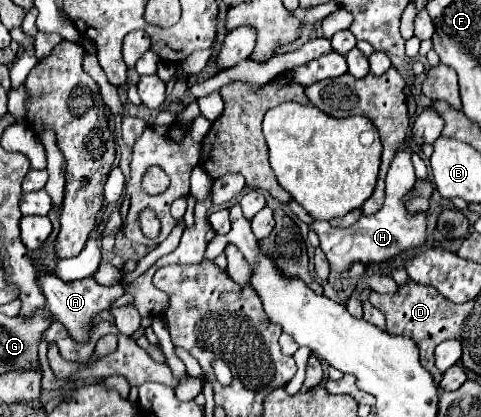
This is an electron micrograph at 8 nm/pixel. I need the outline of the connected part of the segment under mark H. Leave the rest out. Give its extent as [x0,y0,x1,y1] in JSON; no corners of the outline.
[311,143,427,273]

